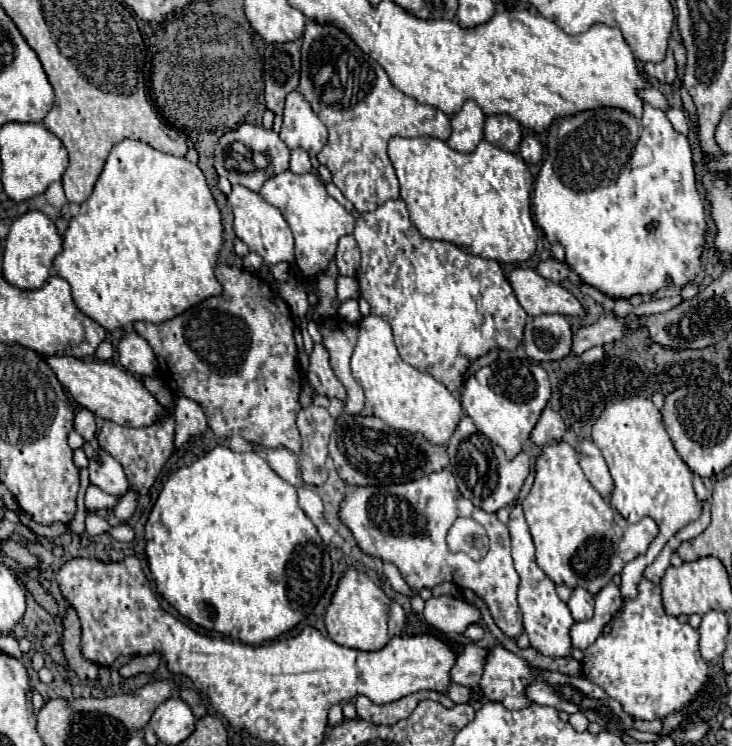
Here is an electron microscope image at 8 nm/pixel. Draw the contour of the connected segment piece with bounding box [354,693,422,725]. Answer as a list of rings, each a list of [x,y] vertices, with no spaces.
[[[412,693],[412,695],[406,695],[394,703],[388,703],[388,705],[374,705],[368,697],[360,695],[354,703],[356,707],[356,713],[360,719],[368,721],[368,723],[374,723],[374,725],[394,725],[398,723],[400,719],[406,719],[414,707],[420,703],[420,693]]]

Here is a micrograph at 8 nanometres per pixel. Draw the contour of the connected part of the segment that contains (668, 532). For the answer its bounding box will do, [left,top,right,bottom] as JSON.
[592,397,702,599]

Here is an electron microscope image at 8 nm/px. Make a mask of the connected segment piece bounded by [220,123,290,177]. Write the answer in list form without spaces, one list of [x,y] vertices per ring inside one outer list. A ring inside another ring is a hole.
[[[244,123],[244,125],[228,131],[220,139],[220,149],[228,147],[232,141],[240,141],[248,149],[264,153],[270,161],[268,163],[268,177],[274,177],[274,175],[286,171],[290,165],[290,151],[288,151],[286,143],[274,131],[266,131],[262,127]]]

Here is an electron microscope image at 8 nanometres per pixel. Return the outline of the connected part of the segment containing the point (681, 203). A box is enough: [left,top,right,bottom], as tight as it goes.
[532,103,708,299]

